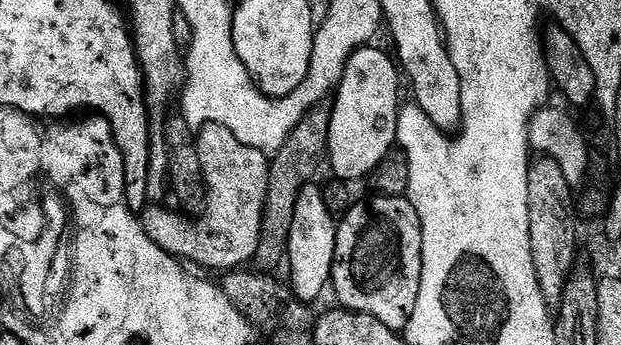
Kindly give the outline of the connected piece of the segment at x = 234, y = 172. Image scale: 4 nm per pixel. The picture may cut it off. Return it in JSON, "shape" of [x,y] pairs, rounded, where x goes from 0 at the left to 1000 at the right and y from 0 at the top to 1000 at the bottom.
{"shape":[[[341,354],[319,380],[317,409],[333,536],[330,606],[312,638],[293,617],[288,623],[275,609],[256,609],[262,603],[232,606],[227,620],[230,670],[266,733],[288,754],[303,748],[340,783],[372,788],[396,774],[414,730],[433,545],[433,458],[414,429],[388,417],[388,406],[382,406],[369,371],[356,371]]]}

